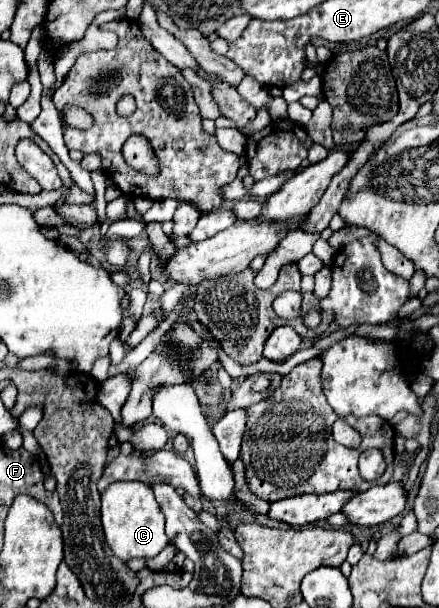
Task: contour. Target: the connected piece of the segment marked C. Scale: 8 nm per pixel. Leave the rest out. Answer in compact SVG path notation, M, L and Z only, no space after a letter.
M143 482L111 484L111 488L101 494L101 522L107 544L123 562L133 558L153 558L169 544L165 536L165 516L153 496L153 490Z

